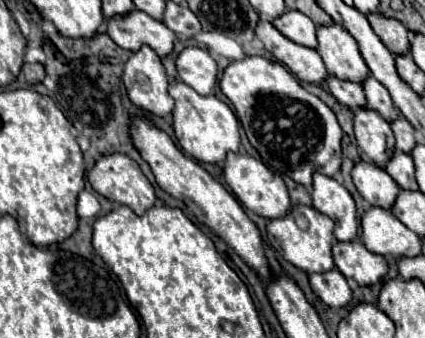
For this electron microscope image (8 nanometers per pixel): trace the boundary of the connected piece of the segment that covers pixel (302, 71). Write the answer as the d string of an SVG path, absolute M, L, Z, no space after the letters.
M264 20L258 22L256 36L264 42L264 48L298 80L318 86L328 80L328 72L316 50L308 50L306 46L296 46L296 42L288 42L288 38L284 38L272 24Z

